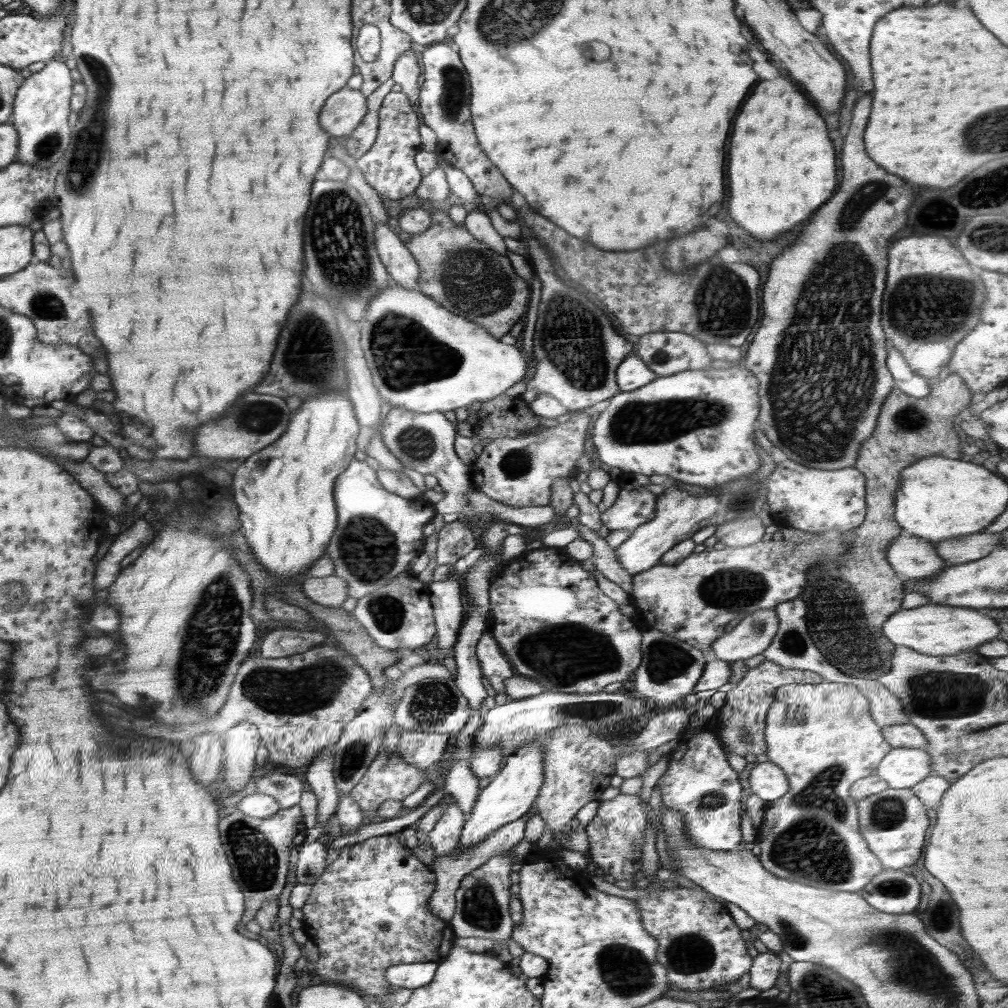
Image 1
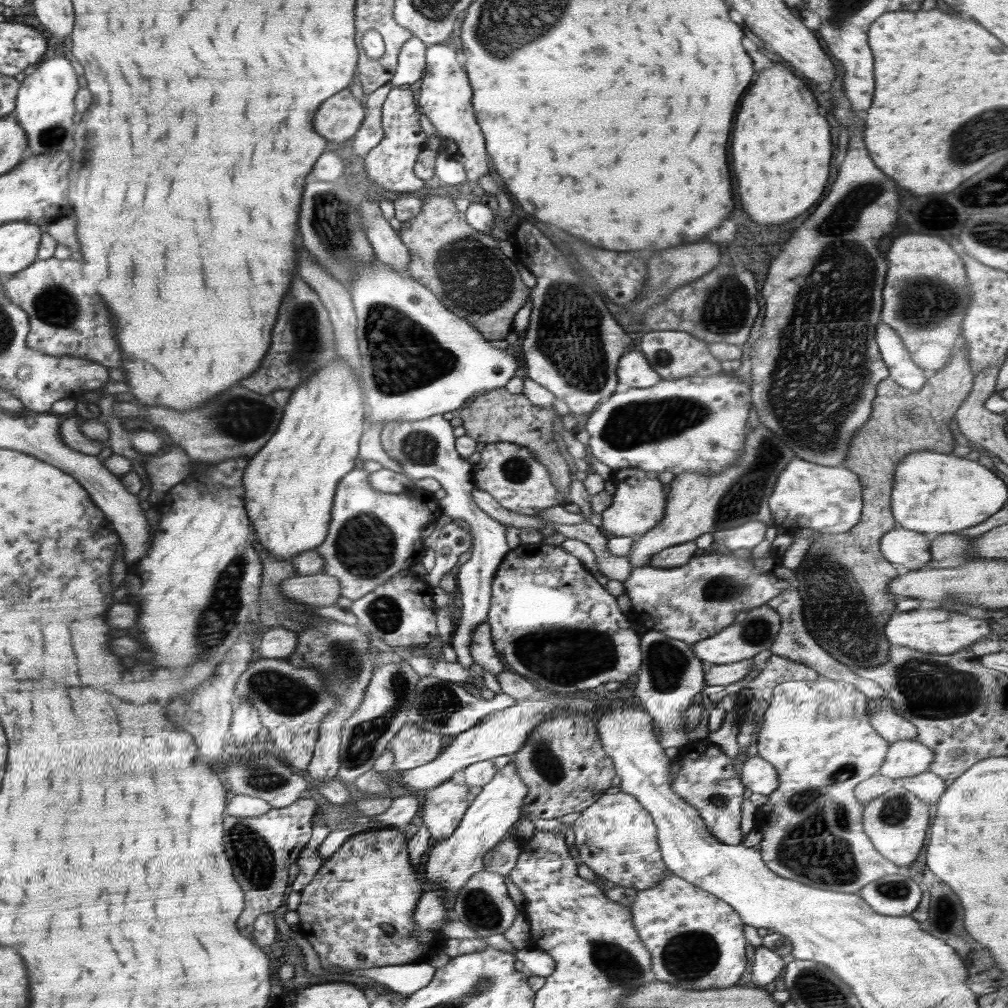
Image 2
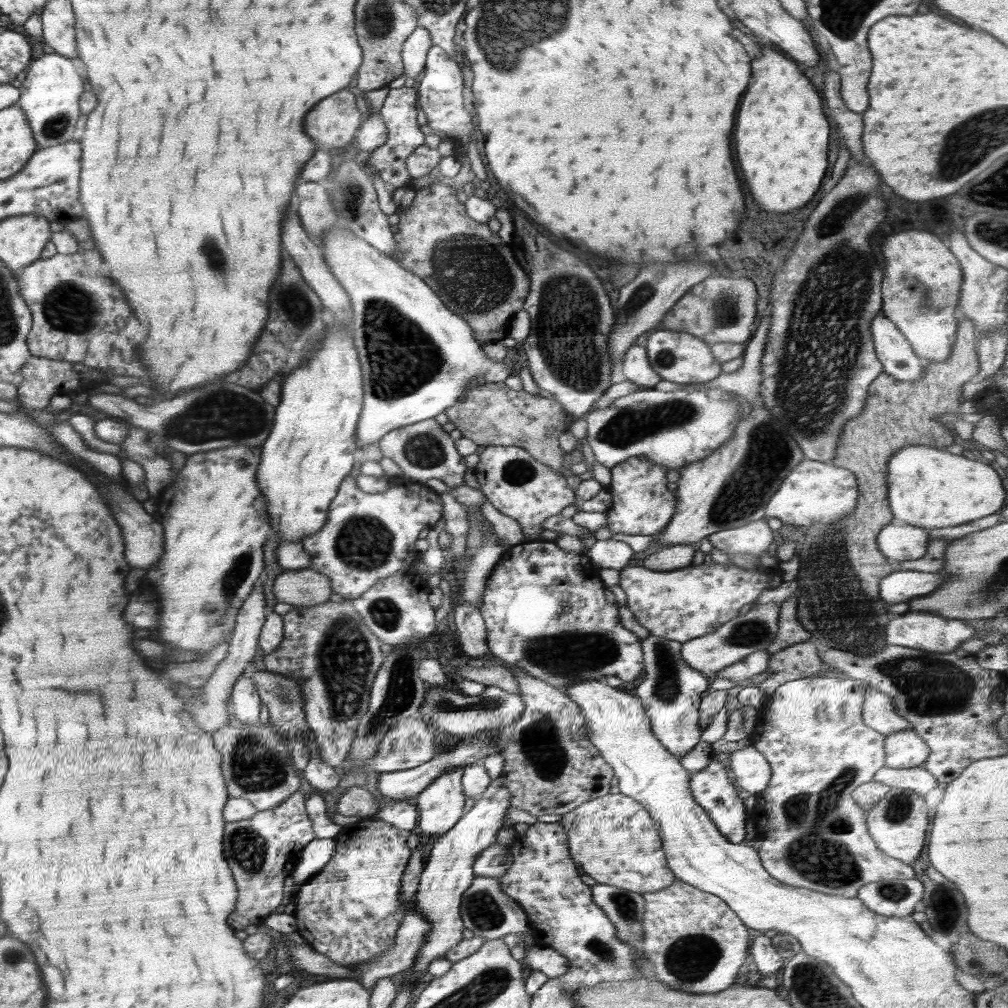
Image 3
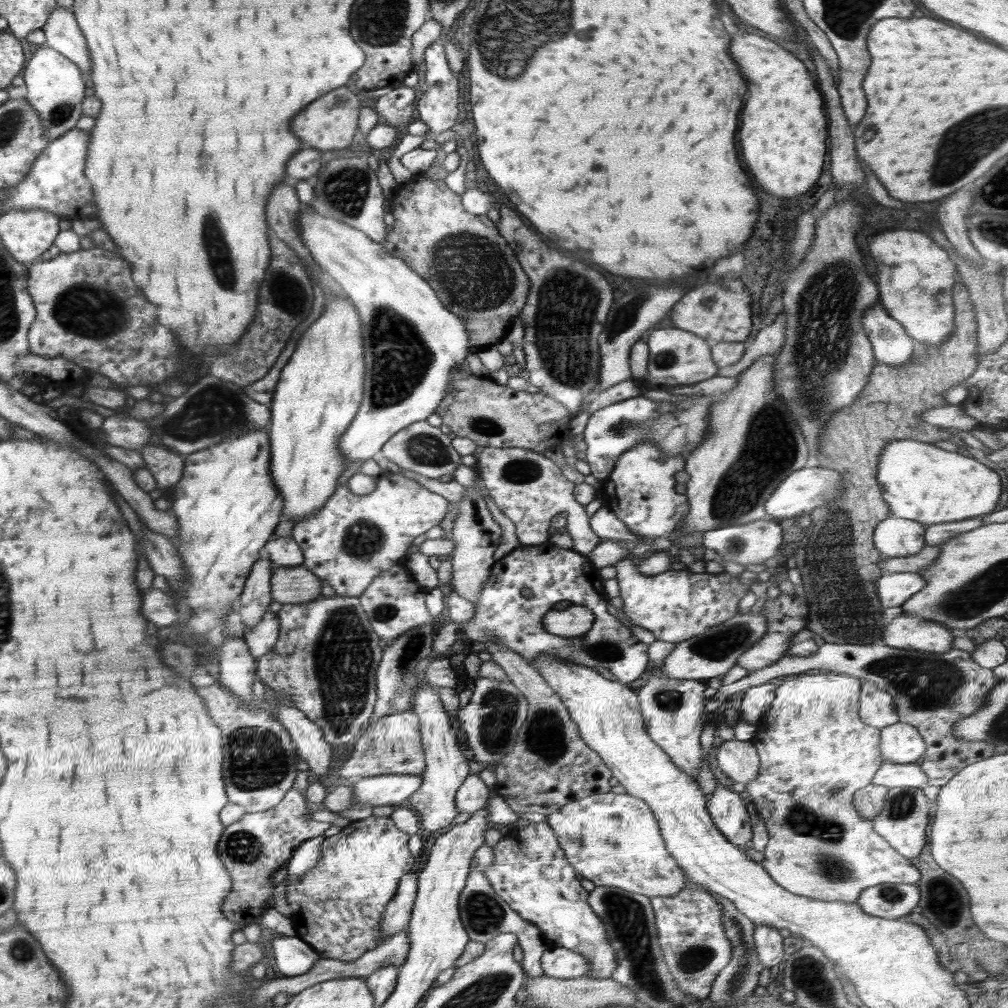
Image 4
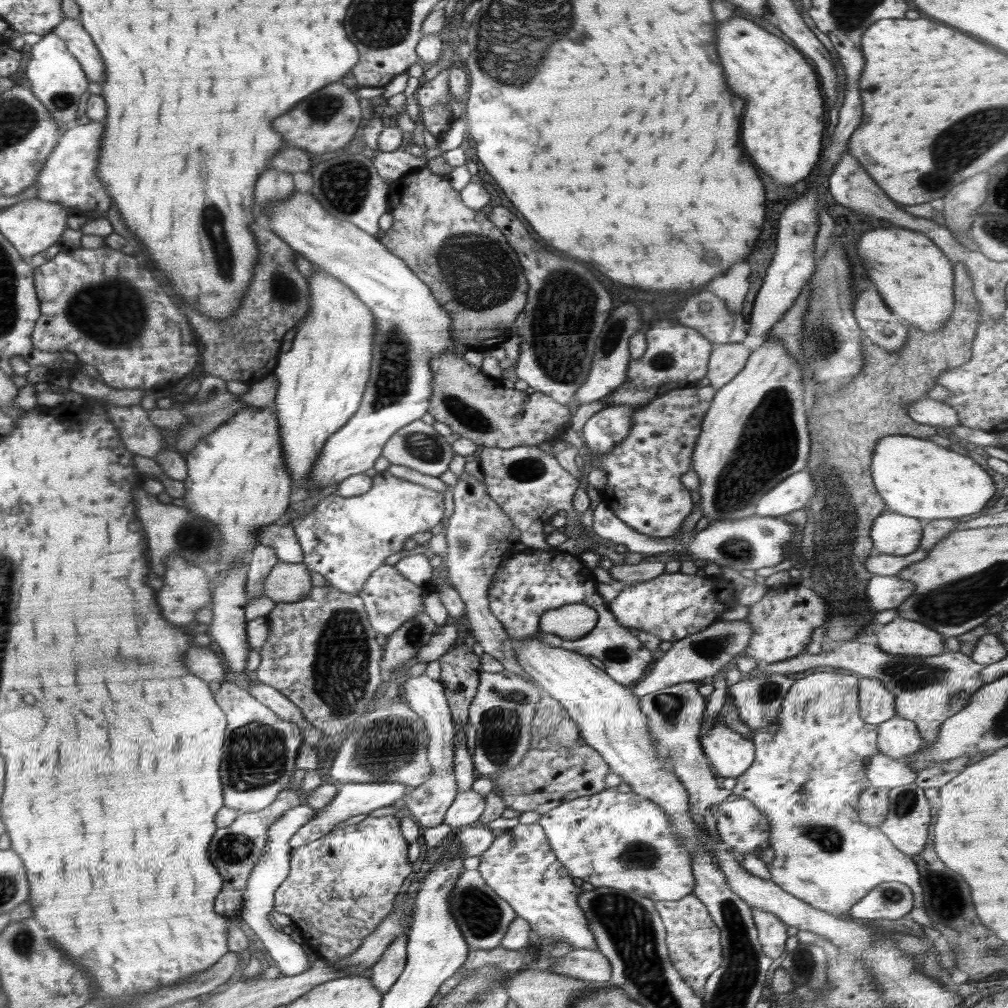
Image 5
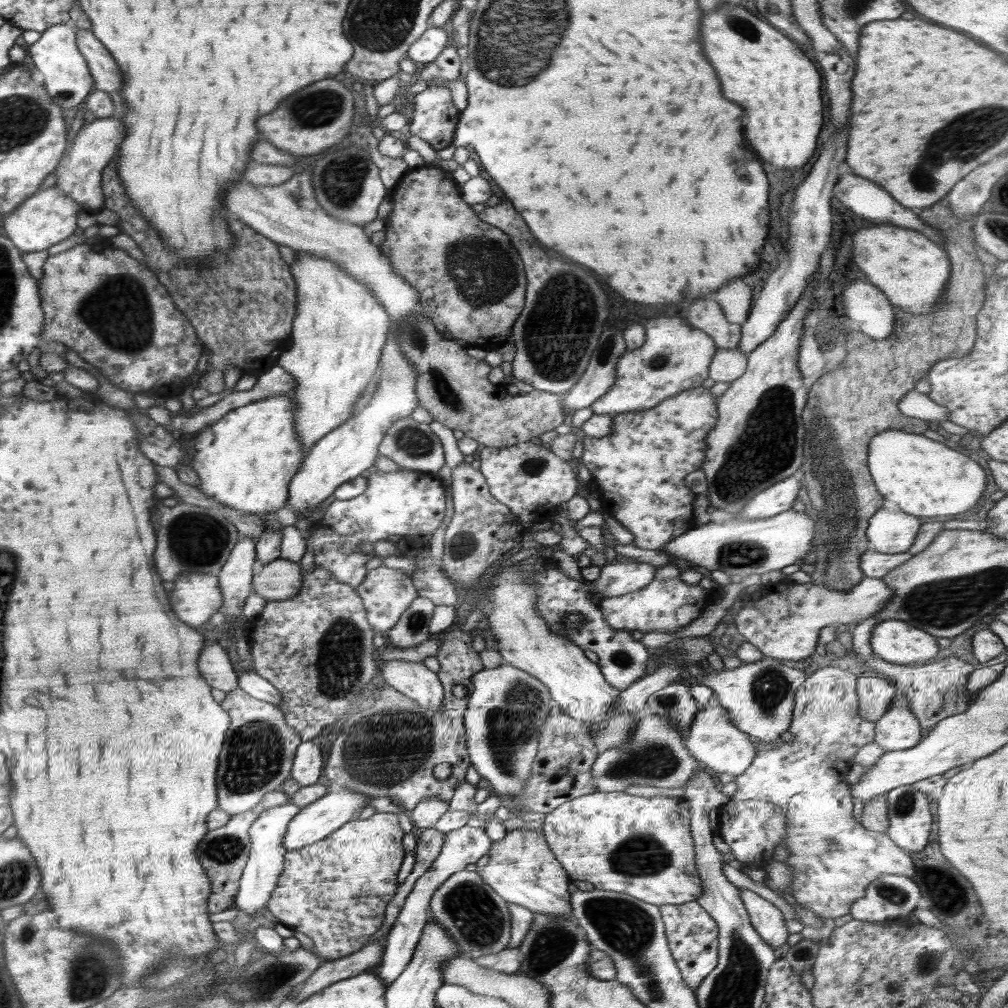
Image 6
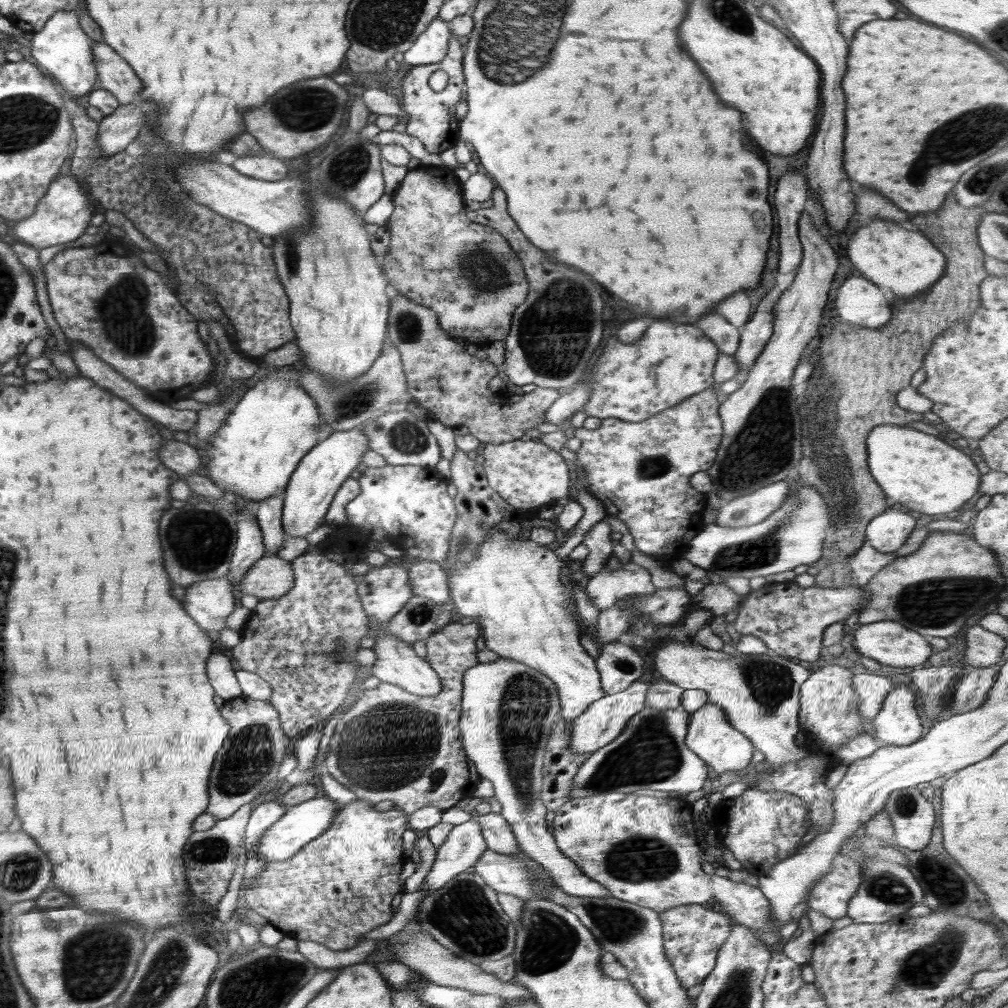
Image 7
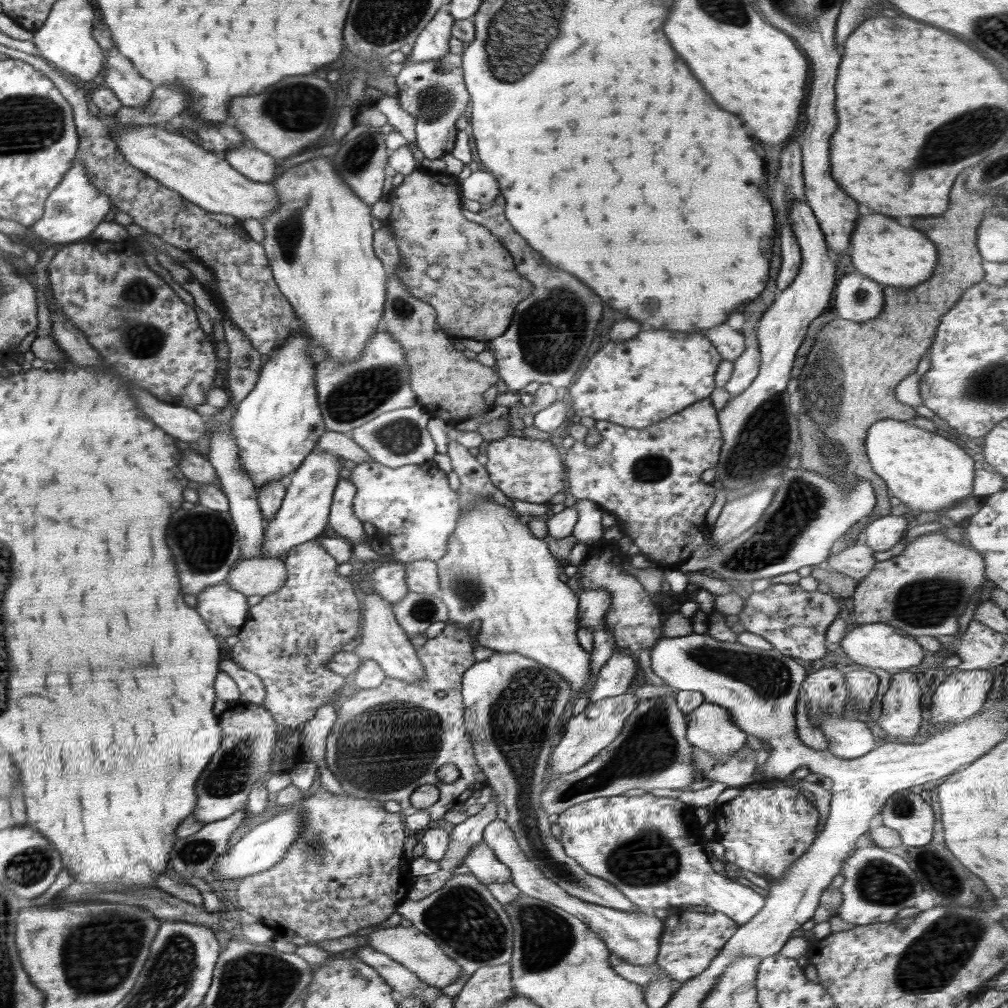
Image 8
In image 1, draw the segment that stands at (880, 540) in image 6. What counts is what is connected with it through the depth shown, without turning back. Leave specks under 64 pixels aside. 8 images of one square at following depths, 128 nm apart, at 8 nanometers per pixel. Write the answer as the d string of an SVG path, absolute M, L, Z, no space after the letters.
M904 532L892 540L887 562L899 576L910 581L932 578L946 568L944 560L936 554L934 544Z

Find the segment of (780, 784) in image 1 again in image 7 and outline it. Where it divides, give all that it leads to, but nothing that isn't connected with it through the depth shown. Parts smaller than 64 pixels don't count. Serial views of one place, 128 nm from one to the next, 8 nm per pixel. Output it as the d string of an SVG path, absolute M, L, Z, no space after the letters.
M710 702L689 715L685 743L694 754L704 760L707 766L720 774L727 770L746 768L755 750L752 741L730 724L726 711Z

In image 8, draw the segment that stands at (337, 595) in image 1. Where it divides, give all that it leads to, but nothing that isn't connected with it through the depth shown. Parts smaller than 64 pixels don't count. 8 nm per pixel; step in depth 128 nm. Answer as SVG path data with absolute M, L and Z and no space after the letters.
M252 557L234 564L226 584L246 596L266 596L287 580L285 563L279 558Z

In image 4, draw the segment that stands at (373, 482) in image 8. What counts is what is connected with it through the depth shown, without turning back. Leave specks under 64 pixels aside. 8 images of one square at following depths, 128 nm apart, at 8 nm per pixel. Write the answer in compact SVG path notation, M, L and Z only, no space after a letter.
M380 476L376 488L364 495L354 494L346 485L340 485L316 514L294 524L291 537L302 549L302 566L332 586L336 595L359 598L382 572L396 567L409 557L407 552L414 538L442 522L448 510L448 503L440 494L414 481L408 483Z

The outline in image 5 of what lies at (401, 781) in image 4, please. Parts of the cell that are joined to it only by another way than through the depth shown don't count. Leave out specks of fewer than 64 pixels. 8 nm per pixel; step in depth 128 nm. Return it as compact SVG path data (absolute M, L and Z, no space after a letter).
M392 781L377 783L343 783L340 785L334 798L332 798L332 802L326 804L324 808L316 810L317 816L313 820L310 820L310 823L304 824L302 828L296 831L296 834L290 838L289 845L293 849L306 846L306 844L310 844L312 841L322 838L322 836L336 828L338 823L350 817L357 816L357 814L369 814L372 810L376 810L376 808L401 803L401 798L407 791L408 788L406 788L406 784Z

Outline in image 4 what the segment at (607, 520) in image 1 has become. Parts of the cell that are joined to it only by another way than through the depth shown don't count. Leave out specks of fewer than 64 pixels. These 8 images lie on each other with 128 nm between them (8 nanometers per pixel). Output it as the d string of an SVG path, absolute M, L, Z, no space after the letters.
M642 442L642 444L638 444L634 448L630 448L628 452L624 452L616 460L616 464L602 489L603 506L610 509L612 514L615 514L616 518L628 527L630 532L638 534L640 537L654 538L670 533L681 524L690 508L687 496L678 494L674 488L676 485L674 474L684 470L684 463L686 463L684 455L666 456L652 442Z

